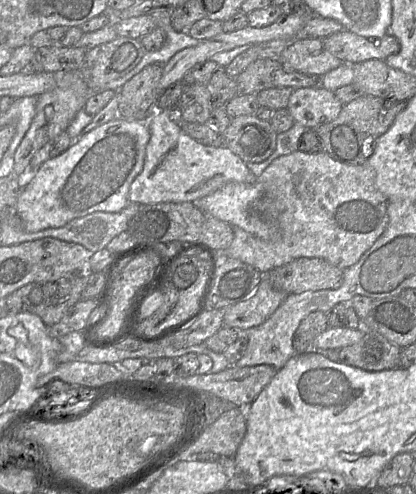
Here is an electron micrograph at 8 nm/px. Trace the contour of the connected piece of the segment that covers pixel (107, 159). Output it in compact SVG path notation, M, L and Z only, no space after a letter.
M114 118L82 134L65 152L27 174L27 184L17 201L24 230L58 228L94 212L116 213L129 206L129 189L143 169L149 139L147 122Z

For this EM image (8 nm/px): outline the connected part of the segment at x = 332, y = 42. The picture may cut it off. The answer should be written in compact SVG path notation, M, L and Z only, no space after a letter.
M347 30L323 39L325 49L343 63L357 64L370 59L385 60L400 50L398 39L388 33L380 38L365 38Z

